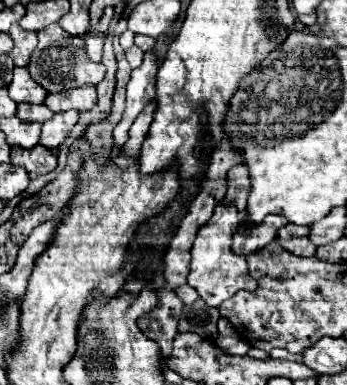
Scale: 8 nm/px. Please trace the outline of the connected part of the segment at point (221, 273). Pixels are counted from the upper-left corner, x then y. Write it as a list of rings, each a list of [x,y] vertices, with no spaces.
[[[222,201],[216,205],[212,219],[198,229],[198,235],[194,239],[188,285],[192,285],[210,307],[218,307],[222,301],[230,299],[240,289],[254,291],[258,287],[256,279],[252,279],[248,275],[246,257],[236,255],[232,251],[232,237],[234,237],[234,231],[238,229],[238,223],[240,223],[240,219],[238,219],[236,205]]]

